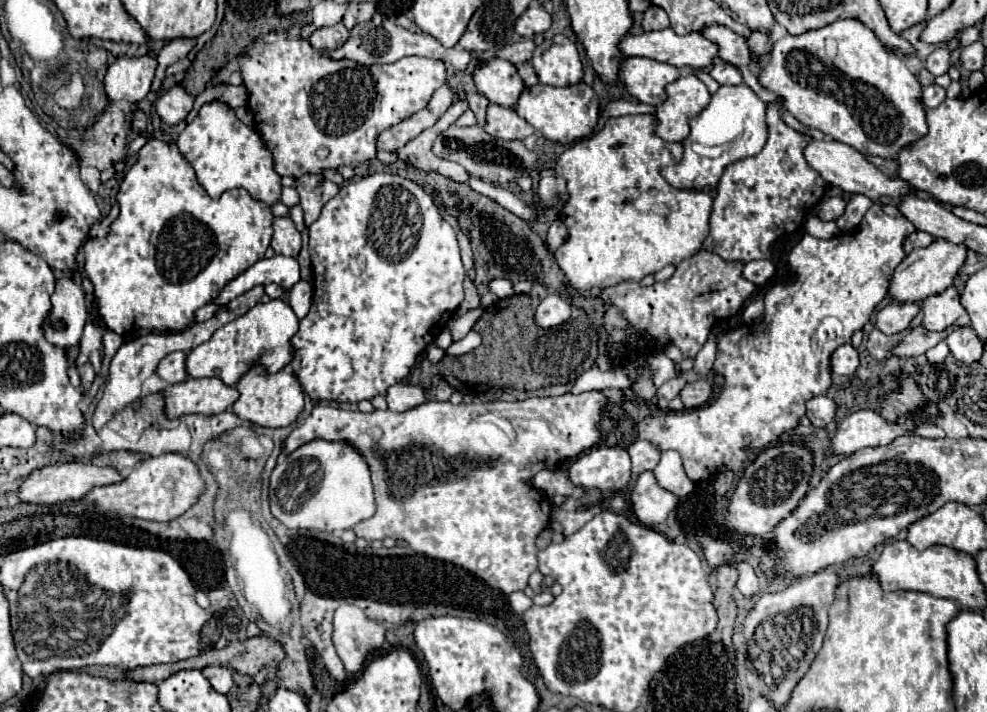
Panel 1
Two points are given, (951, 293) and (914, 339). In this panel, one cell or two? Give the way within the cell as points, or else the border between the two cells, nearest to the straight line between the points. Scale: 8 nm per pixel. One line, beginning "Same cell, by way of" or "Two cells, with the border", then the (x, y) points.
Two cells, with the border (922, 325), (929, 332), (944, 332), (947, 328), (954, 325)

